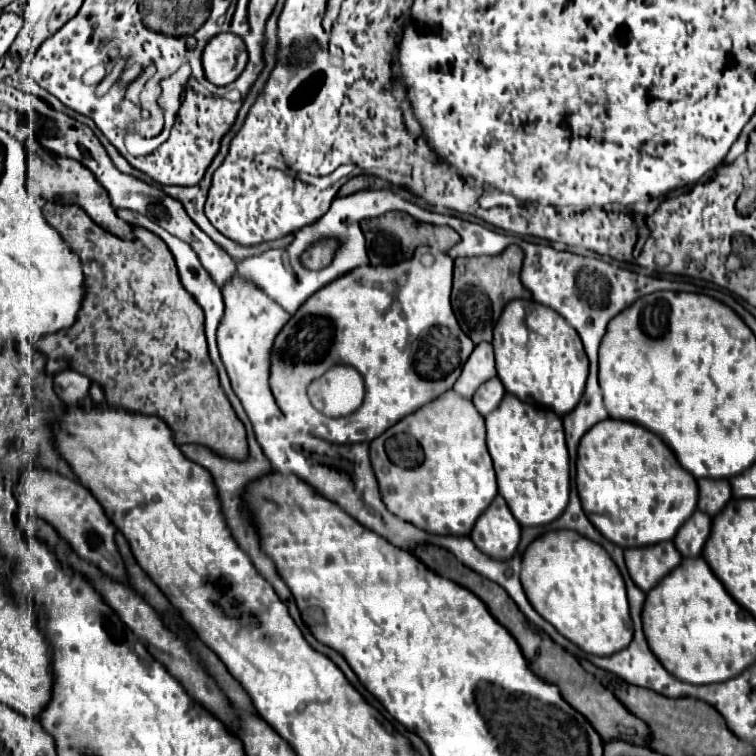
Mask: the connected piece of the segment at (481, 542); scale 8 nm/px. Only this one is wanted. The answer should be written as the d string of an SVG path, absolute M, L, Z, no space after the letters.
M495 496L487 510L477 518L469 536L475 546L485 554L491 554L491 558L509 560L521 540L521 526L515 522L507 502L501 496Z

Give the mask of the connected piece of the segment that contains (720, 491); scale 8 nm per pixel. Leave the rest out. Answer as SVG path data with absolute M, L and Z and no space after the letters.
M699 478L699 510L709 516L715 516L731 498L731 486L725 478Z

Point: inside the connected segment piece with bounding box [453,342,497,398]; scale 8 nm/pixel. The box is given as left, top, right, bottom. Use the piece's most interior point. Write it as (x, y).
(480, 366)

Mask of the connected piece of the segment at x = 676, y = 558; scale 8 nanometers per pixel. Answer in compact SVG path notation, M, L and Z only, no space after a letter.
M671 540L655 546L641 546L625 550L625 564L633 582L643 590L651 590L659 578L667 576L681 562L681 554Z

